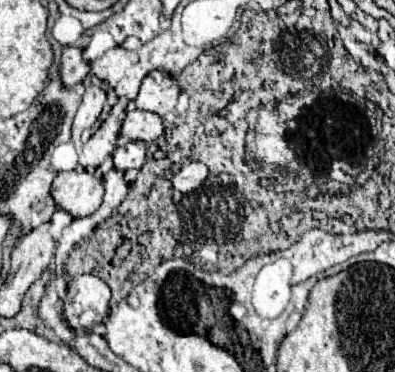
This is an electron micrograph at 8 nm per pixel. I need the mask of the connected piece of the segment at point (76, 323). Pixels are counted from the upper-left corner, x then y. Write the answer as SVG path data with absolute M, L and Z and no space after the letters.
M93 274L73 278L63 298L67 324L79 334L91 332L97 324L105 320L109 312L109 298L111 290L101 278Z

